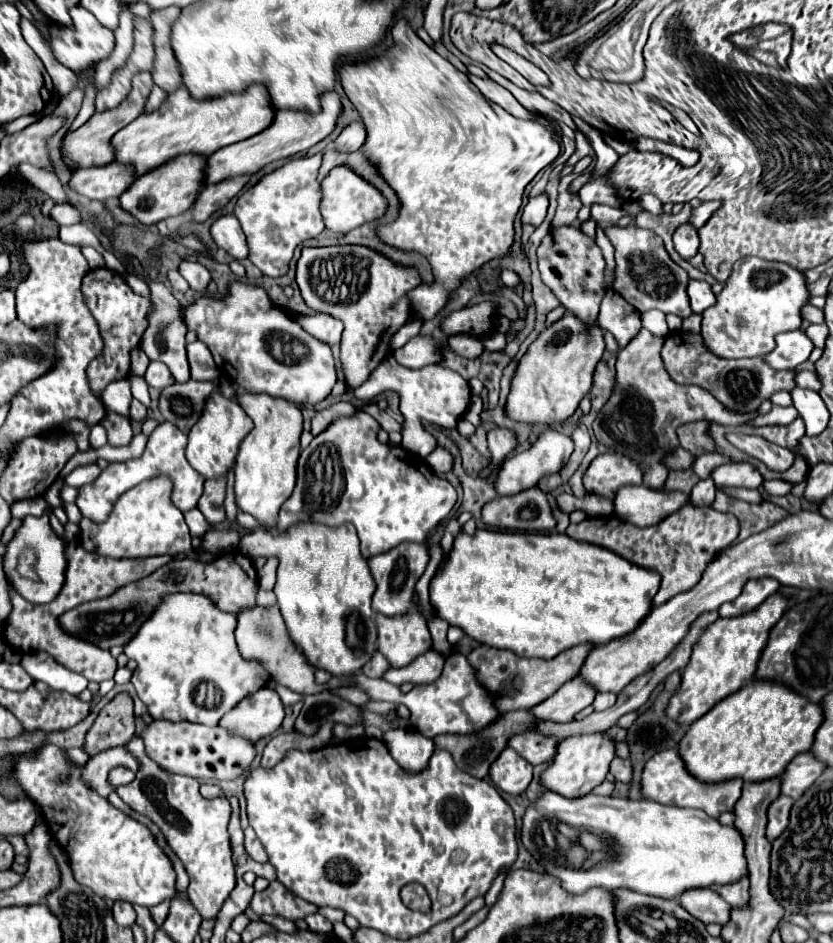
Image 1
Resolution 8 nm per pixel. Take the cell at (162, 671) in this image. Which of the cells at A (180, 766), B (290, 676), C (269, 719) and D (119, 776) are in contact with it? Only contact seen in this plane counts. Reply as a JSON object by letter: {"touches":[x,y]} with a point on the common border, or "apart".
{"A":{"touches":[186,721]},"B":{"touches":[247,657]},"C":{"touches":[242,700]},"D":"apart"}

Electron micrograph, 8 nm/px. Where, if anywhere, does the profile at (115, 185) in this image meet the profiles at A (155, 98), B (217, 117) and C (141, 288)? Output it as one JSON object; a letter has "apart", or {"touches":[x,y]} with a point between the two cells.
{"A":"apart","B":{"touches":[126,167]},"C":"apart"}

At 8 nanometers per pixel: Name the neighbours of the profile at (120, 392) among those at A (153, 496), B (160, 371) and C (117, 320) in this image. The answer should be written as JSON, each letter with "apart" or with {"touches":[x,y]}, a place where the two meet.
{"A":"apart","B":"apart","C":{"touches":[110,383]}}

